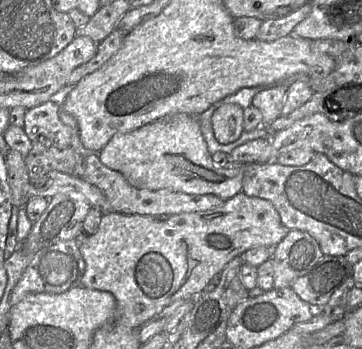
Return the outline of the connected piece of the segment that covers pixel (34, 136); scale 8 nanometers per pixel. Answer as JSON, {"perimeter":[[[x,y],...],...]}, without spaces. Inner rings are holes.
{"perimeter":[[[48,101],[26,111],[23,129],[32,143],[67,149],[73,130],[60,119],[59,103]]]}

